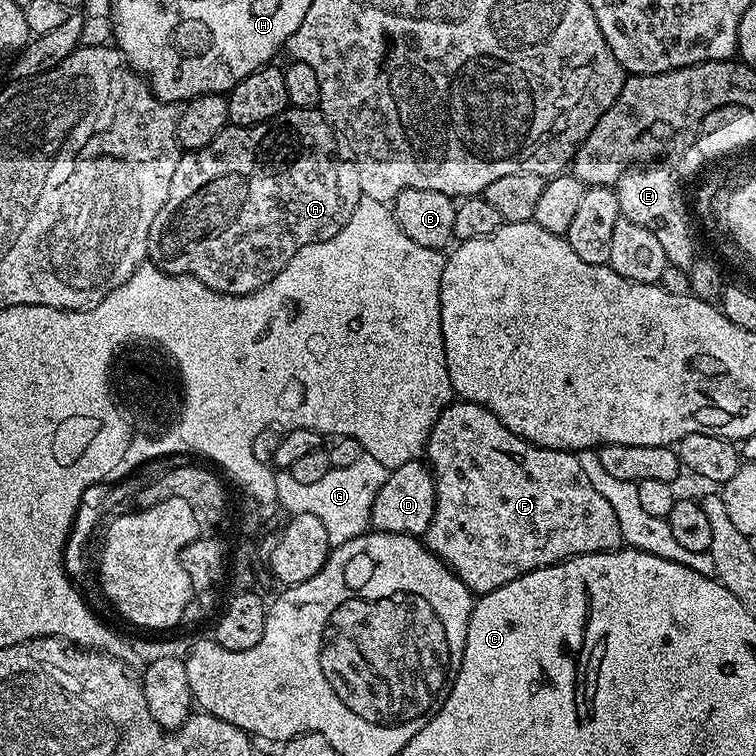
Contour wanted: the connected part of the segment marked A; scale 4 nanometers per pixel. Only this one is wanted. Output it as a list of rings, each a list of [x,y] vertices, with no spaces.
[[[289,106],[282,114],[249,128],[224,127],[206,146],[185,151],[181,155],[178,166],[174,166],[174,178],[170,178],[170,194],[166,202],[162,202],[162,210],[158,210],[154,223],[150,225],[147,259],[154,267],[166,274],[192,276],[215,292],[243,294],[266,286],[282,271],[286,262],[290,262],[290,258],[294,258],[294,254],[302,250],[302,246],[310,246],[314,242],[326,242],[326,238],[334,238],[334,234],[338,234],[338,230],[342,230],[346,222],[350,222],[350,214],[354,214],[354,206],[358,206],[362,193],[358,182],[356,162],[345,153],[344,157],[339,147],[341,148],[338,137],[324,119],[323,112],[314,108]]]

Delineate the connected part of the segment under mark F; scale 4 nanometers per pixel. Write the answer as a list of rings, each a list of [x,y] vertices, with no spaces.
[[[453,402],[442,410],[438,422],[434,422],[428,435],[426,464],[431,469],[435,480],[436,509],[428,531],[424,533],[422,539],[427,544],[429,552],[439,556],[474,594],[493,592],[498,590],[498,586],[506,586],[506,582],[510,582],[522,574],[530,574],[534,570],[551,564],[559,564],[561,560],[584,556],[588,552],[610,552],[621,547],[618,514],[614,514],[610,502],[606,502],[606,498],[602,498],[602,494],[598,494],[598,490],[594,490],[594,486],[590,486],[590,478],[586,478],[586,473],[582,470],[579,455],[572,450],[543,448],[528,440],[523,440],[521,436],[510,431],[493,412],[482,406],[467,402]]]

